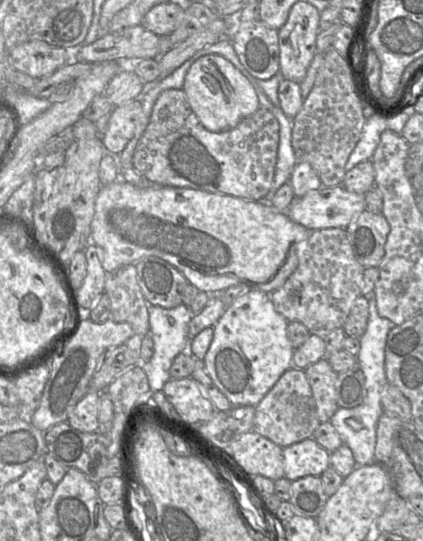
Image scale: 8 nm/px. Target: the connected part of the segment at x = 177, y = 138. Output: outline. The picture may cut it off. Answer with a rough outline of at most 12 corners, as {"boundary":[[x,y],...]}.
{"boundary":[[183,89],[157,98],[132,158],[152,185],[262,201],[279,123],[210,132]]}

